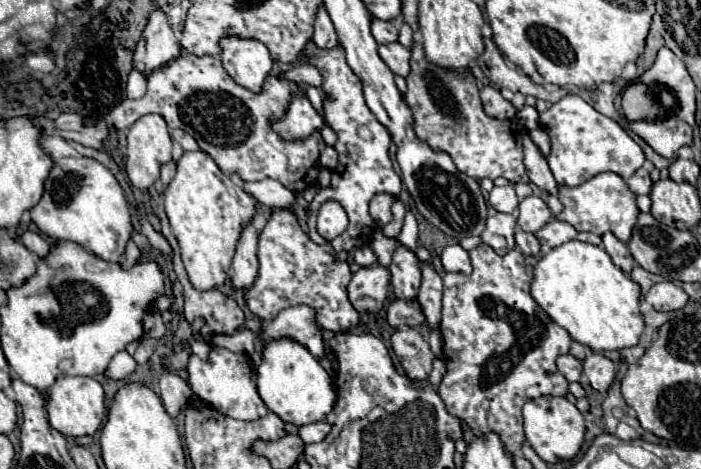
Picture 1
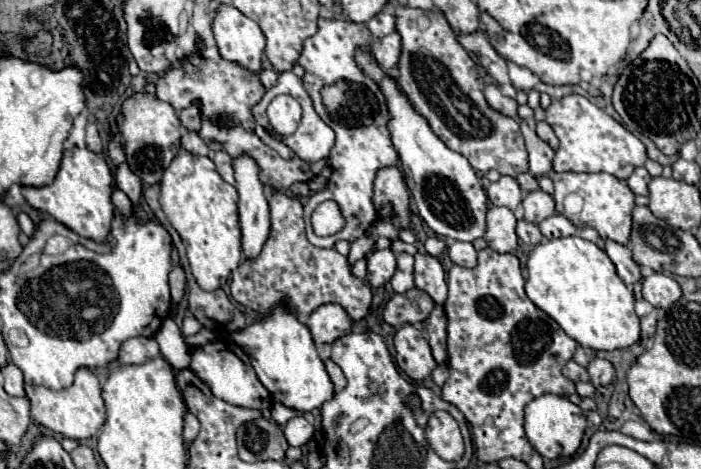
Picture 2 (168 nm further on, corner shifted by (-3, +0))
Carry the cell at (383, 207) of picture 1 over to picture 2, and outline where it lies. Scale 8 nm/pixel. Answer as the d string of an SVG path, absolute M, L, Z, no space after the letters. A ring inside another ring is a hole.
M385 166L377 172L375 178L375 206L381 208L385 202L391 202L395 208L395 220L391 220L399 228L407 228L409 224L409 192L403 180L403 174L397 166Z

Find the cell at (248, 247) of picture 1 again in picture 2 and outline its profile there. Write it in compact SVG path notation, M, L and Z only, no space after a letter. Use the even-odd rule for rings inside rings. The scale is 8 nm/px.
M249 154L233 158L235 188L239 192L239 224L243 232L243 254L255 258L269 236L269 204L263 182L259 180L259 166Z

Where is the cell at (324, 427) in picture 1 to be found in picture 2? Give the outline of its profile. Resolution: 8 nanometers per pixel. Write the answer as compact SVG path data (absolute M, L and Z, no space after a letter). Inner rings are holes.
M291 418L287 426L283 428L283 432L285 432L289 446L305 446L313 436L315 426L305 418Z

